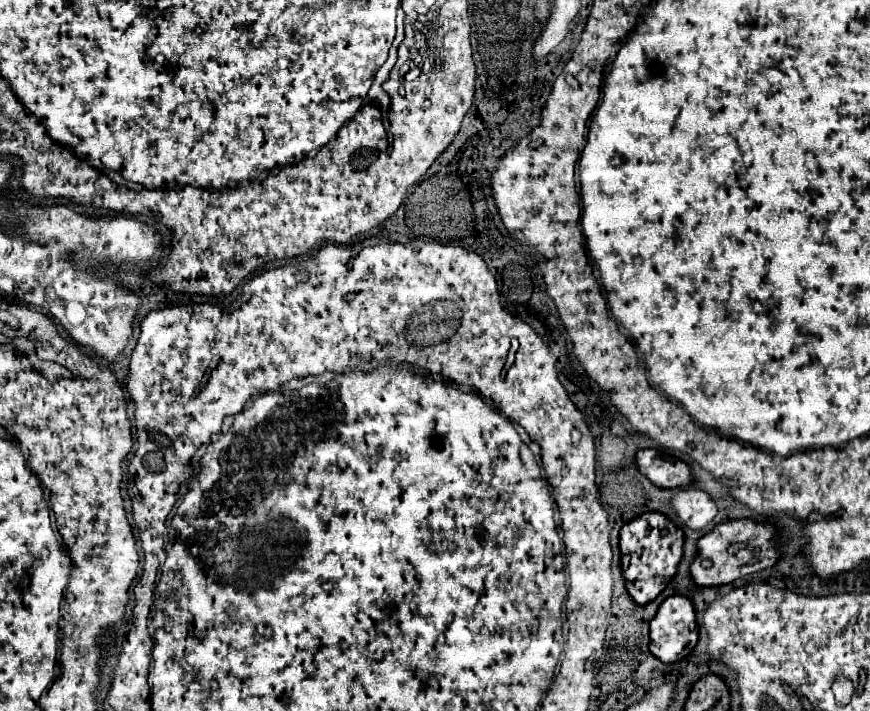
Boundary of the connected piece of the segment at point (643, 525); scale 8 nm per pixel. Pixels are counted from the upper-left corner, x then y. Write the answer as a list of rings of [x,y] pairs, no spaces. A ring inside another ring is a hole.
[[[645,512],[621,528],[619,540],[621,552],[631,558],[629,568],[625,570],[627,590],[637,604],[653,602],[659,596],[659,592],[669,584],[669,580],[675,576],[679,558],[683,558],[683,542],[685,542],[683,530],[679,530],[661,512]]]

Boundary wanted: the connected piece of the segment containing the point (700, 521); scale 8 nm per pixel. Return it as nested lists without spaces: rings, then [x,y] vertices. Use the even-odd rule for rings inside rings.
[[[699,488],[681,490],[671,500],[671,504],[675,506],[679,520],[693,530],[703,530],[717,516],[717,504],[709,496],[709,492]]]

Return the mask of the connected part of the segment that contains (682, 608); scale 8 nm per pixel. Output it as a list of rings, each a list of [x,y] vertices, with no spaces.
[[[669,596],[651,620],[649,650],[661,662],[677,662],[693,652],[699,640],[699,626],[693,602],[685,596]]]

